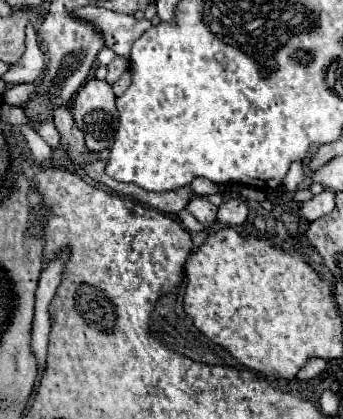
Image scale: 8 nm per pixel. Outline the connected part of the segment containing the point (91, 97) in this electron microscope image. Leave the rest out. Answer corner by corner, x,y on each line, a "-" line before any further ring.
87,80
75,96
73,116
77,126
85,132
87,150
105,152
115,138
119,118
113,88
105,80

